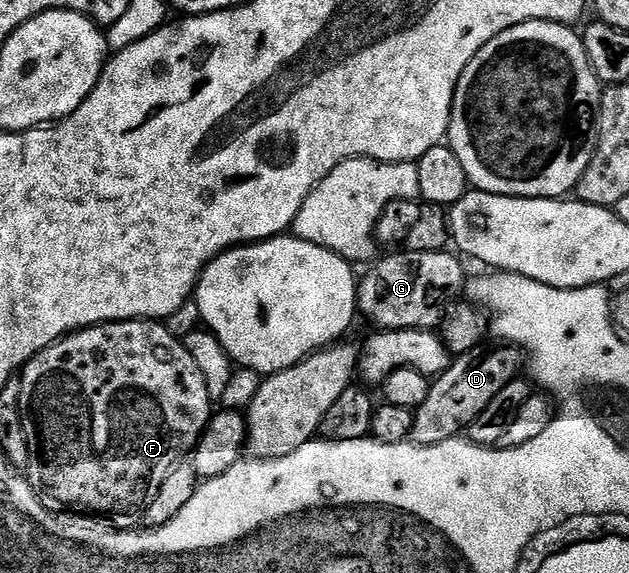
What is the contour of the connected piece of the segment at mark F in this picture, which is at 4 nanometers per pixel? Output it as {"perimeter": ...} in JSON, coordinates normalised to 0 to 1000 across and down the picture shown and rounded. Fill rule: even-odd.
{"perimeter":[[[250,557],[223,560],[173,560],[169,567],[148,567],[95,588],[84,602],[62,613],[30,651],[33,661],[33,723],[37,752],[43,752],[43,787],[49,787],[43,838],[59,857],[68,885],[84,895],[114,895],[159,906],[183,923],[215,923],[226,914],[231,888],[253,864],[259,836],[272,829],[275,817],[313,778],[332,733],[342,721],[342,702],[332,693],[329,667],[316,637],[297,613],[289,590],[272,585],[267,565]]]}

